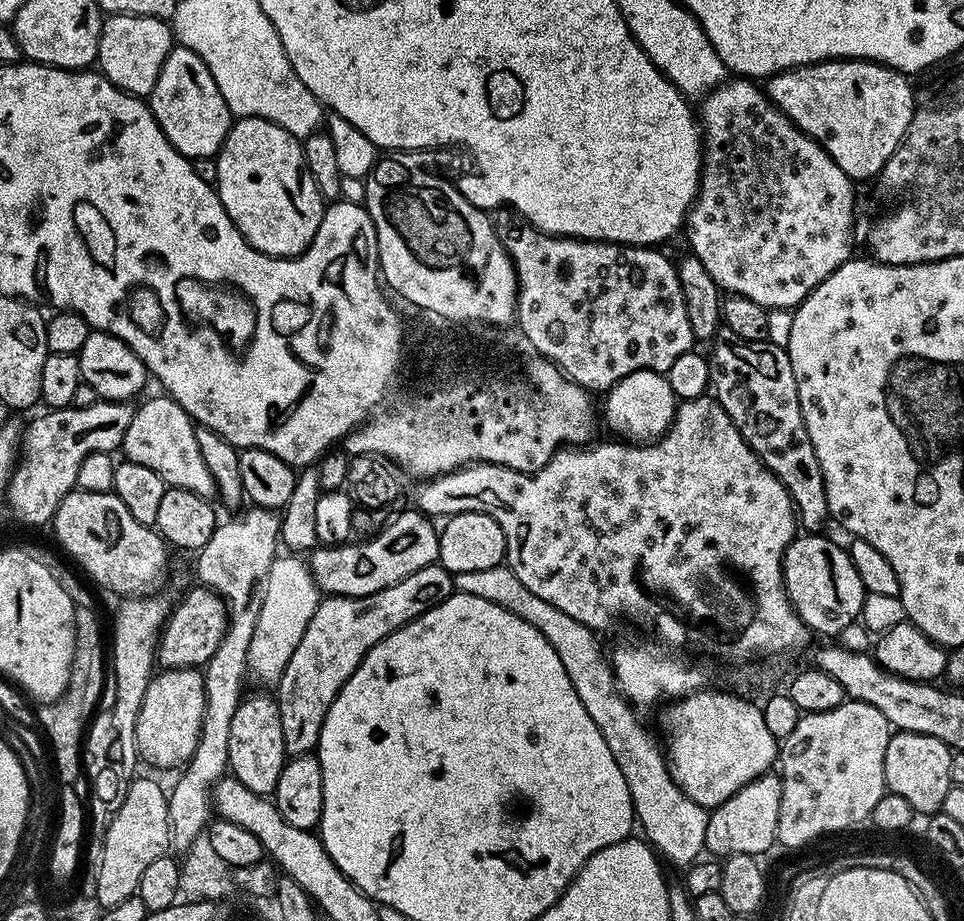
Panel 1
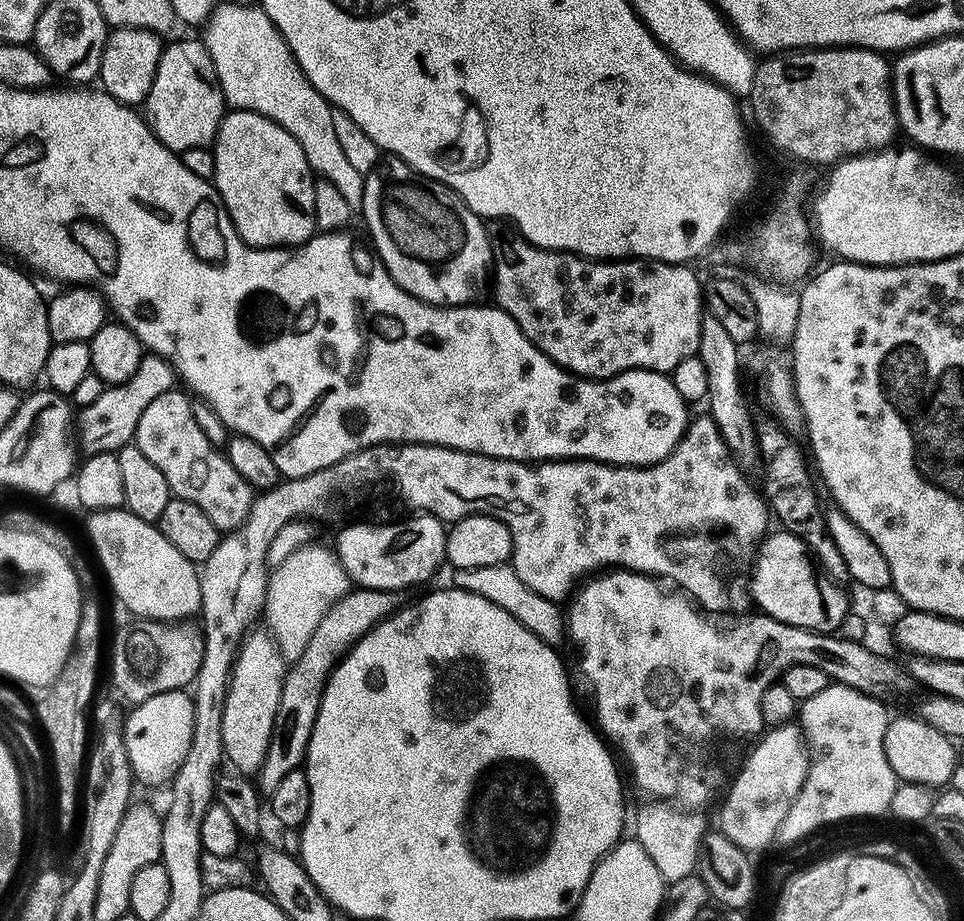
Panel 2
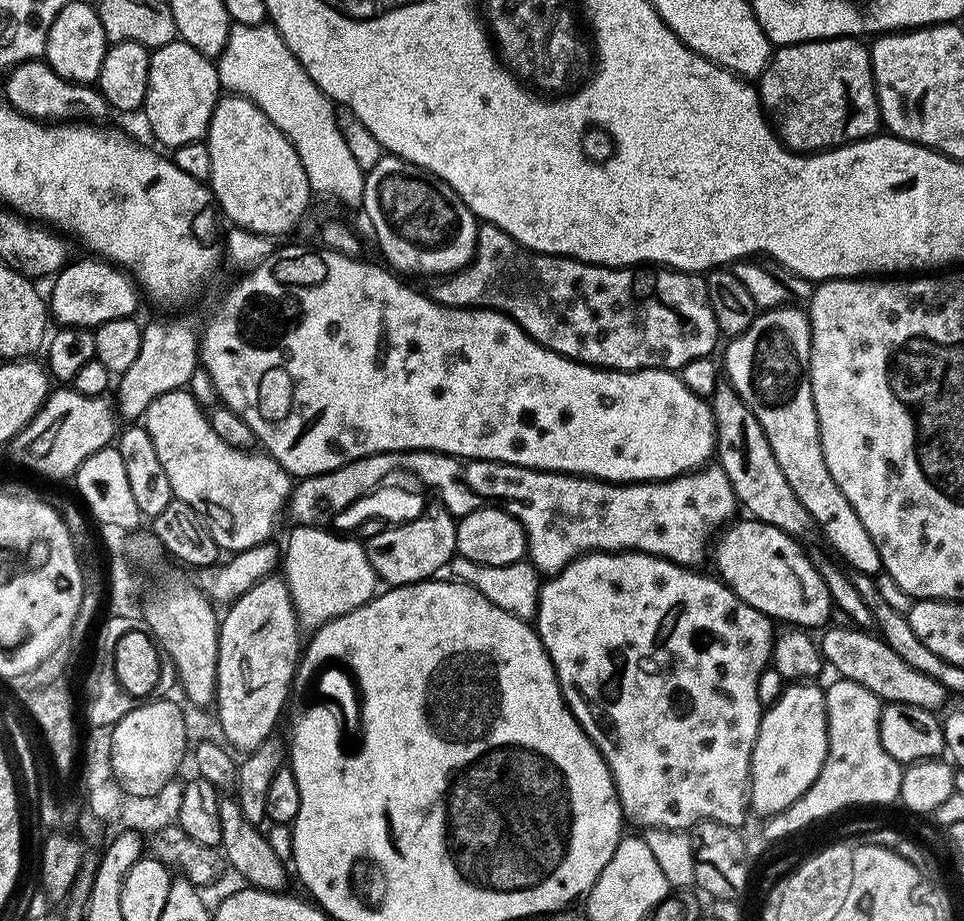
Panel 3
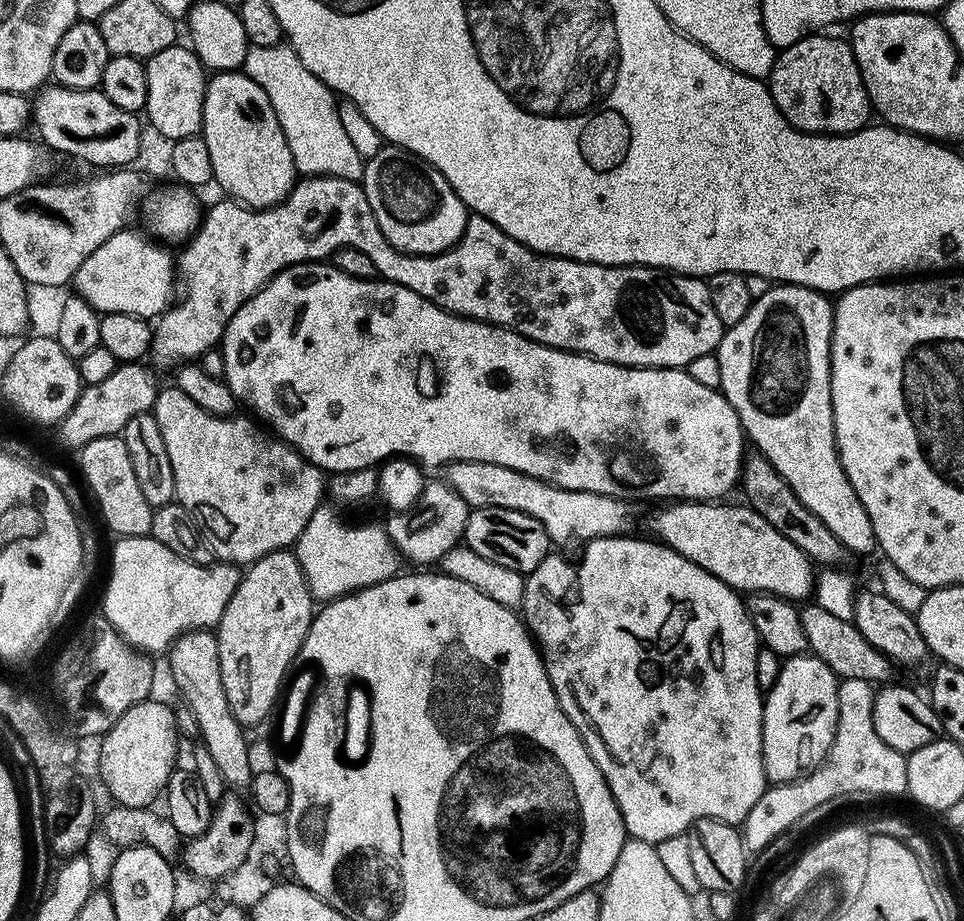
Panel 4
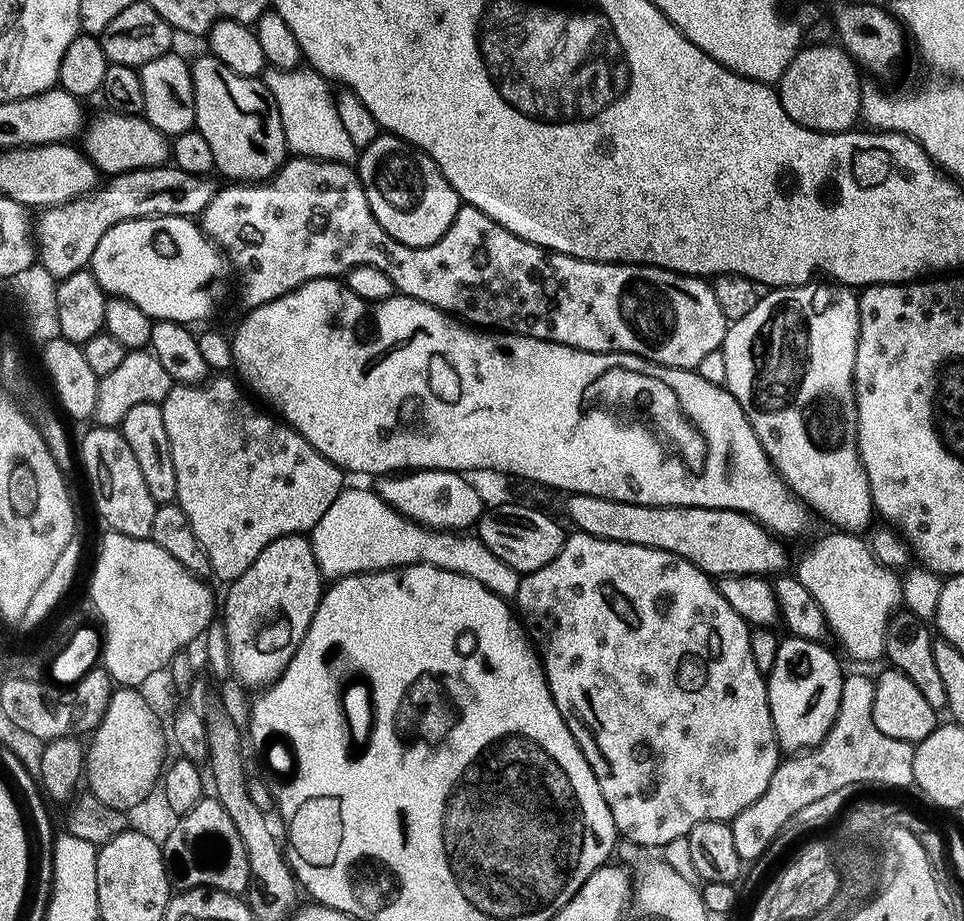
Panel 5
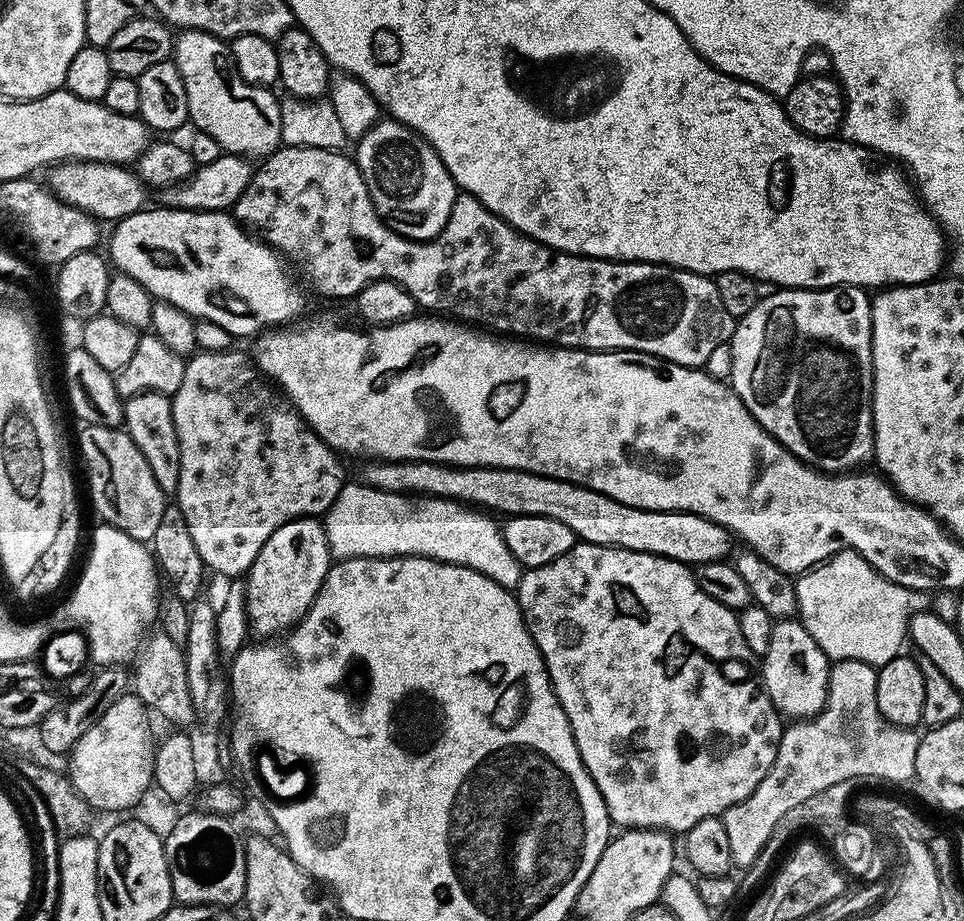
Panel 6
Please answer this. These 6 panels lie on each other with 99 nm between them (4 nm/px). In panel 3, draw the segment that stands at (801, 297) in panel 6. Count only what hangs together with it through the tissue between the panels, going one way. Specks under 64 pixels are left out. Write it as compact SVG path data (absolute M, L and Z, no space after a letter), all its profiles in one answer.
M781 306L761 311L754 318L750 330L741 336L731 337L727 341L728 349L724 352L722 372L727 383L741 396L742 402L750 408L754 418L761 423L769 440L770 449L774 452L778 466L785 475L786 482L797 495L798 502L812 515L815 527L824 534L832 546L831 551L851 571L875 577L881 571L878 546L870 538L866 526L854 514L854 506L846 502L846 494L838 490L838 482L830 478L830 470L826 470L826 458L822 458L822 442L820 441L820 419L814 408L814 390L810 384L810 350L812 349L812 324L808 321L807 311L803 307L790 308Z

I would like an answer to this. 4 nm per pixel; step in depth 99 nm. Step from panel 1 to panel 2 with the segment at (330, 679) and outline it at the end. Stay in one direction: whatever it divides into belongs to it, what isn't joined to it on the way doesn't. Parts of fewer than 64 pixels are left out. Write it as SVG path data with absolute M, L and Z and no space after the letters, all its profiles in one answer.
M353 587L330 608L326 618L322 618L322 622L318 624L318 630L314 630L314 638L310 638L306 650L285 671L282 698L278 702L274 718L270 746L258 773L258 788L265 797L271 798L274 790L278 790L278 785L286 778L286 774L290 774L307 761L310 734L318 718L318 706L322 702L324 684L332 669L339 664L352 645L357 644L370 629L381 624L401 607L400 596L399 591Z

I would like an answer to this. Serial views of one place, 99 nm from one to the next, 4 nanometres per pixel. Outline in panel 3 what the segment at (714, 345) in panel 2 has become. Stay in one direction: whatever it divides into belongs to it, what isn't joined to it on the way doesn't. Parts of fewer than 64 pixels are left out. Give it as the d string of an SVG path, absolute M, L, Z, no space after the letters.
M727 382L717 383L716 389L710 398L710 403L712 405L712 415L715 418L716 422L716 439L717 439L717 451L716 458L719 464L719 467L722 468L723 472L730 479L731 488L735 492L735 496L737 498L737 503L744 509L744 507L749 511L747 512L753 519L760 520L766 522L768 525L772 525L775 528L780 528L782 531L793 538L801 538L800 536L804 536L815 529L815 524L812 520L812 515L808 510L800 502L798 502L797 495L794 494L793 488L790 486L788 482L786 482L785 475L782 474L781 467L778 466L777 459L774 458L774 452L770 449L769 440L766 438L765 431L762 430L761 423L758 422L756 418L754 418L753 412L750 410L748 406L741 400L741 396L732 388L732 385Z

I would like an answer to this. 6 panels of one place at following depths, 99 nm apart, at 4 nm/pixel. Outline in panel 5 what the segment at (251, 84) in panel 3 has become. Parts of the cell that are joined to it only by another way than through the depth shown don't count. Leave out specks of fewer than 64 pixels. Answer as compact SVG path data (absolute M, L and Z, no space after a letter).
M304 66L269 67L263 73L262 79L278 106L278 114L282 118L282 130L288 139L289 153L309 156L315 160L333 160L339 164L357 163L358 150L354 142L350 142L346 129L342 127L342 122L338 118L336 96L334 91L332 92L333 85L325 77Z

